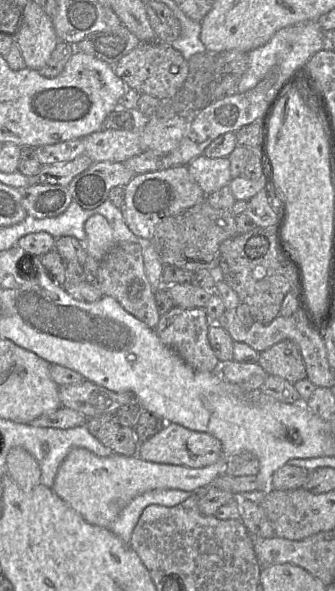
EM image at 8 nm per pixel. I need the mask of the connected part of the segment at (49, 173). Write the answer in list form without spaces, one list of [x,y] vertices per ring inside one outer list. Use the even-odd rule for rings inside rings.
[[[83,154],[65,163],[42,165],[39,172],[30,178],[30,184],[52,184],[68,186],[77,175],[85,171],[93,160]]]

